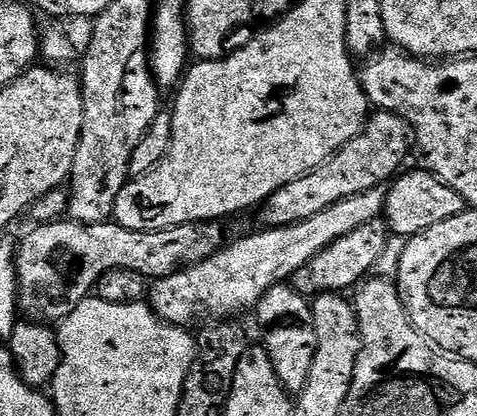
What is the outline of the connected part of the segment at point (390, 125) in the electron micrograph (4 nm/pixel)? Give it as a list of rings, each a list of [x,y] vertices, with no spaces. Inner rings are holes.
[[[376,110],[363,124],[363,130],[357,133],[357,137],[350,139],[326,163],[303,178],[277,189],[277,193],[267,198],[261,207],[264,224],[267,227],[284,227],[305,221],[305,217],[313,217],[313,213],[321,213],[321,209],[329,209],[329,205],[337,205],[337,201],[345,197],[357,197],[357,193],[383,187],[386,179],[394,180],[400,174],[410,147],[413,147],[411,126],[393,111]]]

